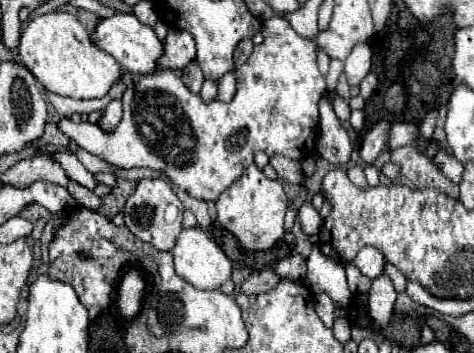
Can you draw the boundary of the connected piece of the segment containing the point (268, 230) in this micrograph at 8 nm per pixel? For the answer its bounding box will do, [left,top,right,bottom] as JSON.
[216,165,288,251]

